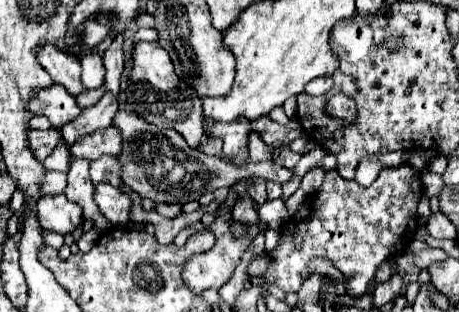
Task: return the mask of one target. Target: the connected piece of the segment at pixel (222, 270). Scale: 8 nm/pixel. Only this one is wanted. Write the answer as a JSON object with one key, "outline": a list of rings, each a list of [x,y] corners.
{"outline":[[[222,205],[218,211],[218,215],[216,215],[216,219],[214,219],[214,223],[208,227],[208,229],[216,235],[216,247],[214,247],[210,253],[194,255],[194,257],[186,263],[182,277],[184,277],[186,285],[188,285],[194,293],[200,295],[200,293],[206,291],[206,289],[220,289],[224,283],[228,283],[232,271],[234,271],[236,265],[240,263],[242,253],[244,253],[244,251],[252,245],[252,241],[256,239],[258,227],[256,227],[254,223],[244,223],[244,225],[246,225],[246,237],[234,237],[232,231],[230,231],[232,223],[234,223],[234,219],[232,219],[232,209],[228,209],[226,205]]]}

